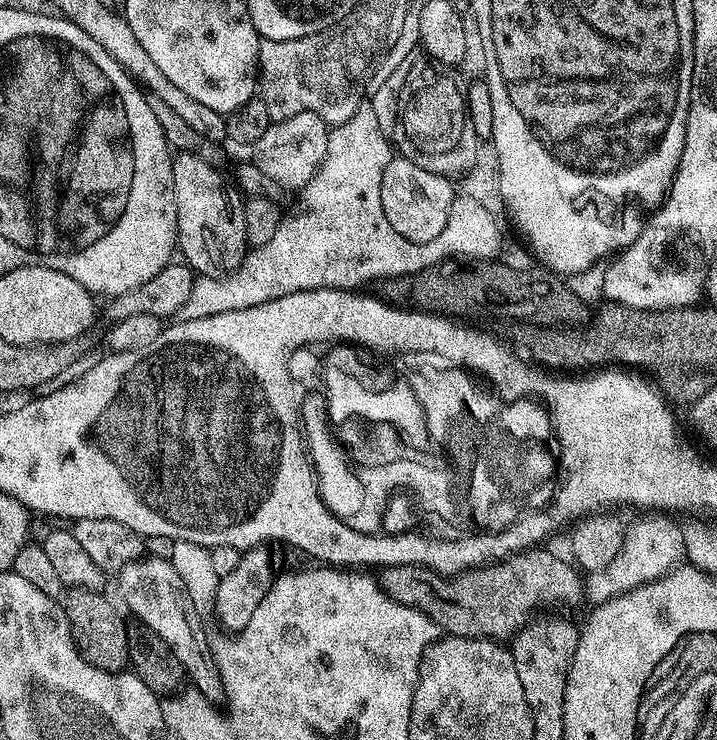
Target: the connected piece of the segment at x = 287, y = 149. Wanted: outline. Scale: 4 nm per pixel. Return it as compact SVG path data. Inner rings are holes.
M303 112L294 114L294 118L277 120L268 127L266 134L262 134L262 138L258 138L256 144L251 145L251 163L256 164L258 170L266 174L266 178L274 178L274 182L278 182L281 189L302 190L320 169L320 163L326 154L329 131L330 125L313 112Z

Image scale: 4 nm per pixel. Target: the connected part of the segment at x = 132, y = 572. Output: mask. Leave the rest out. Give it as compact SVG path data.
M145 555L143 558L139 558L136 560L131 560L127 565L122 567L118 573L118 579L120 579L120 596L124 599L124 604L129 608L130 611L133 612L135 619L139 621L139 623L145 624L146 626L150 626L150 630L154 630L154 634L158 634L162 638L162 642L166 642L166 646L170 646L170 650L174 650L174 658L178 658L178 662L180 665L184 667L187 679L191 682L193 687L196 687L204 696L209 698L218 698L223 695L223 684L220 678L220 671L216 666L216 660L212 656L212 645L210 643L210 635L208 636L208 632L204 629L204 624L202 621L202 614L200 611L194 606L194 602L190 598L190 594L186 590L186 586L182 582L182 578L178 578L178 570L174 570L174 566L172 565L171 559L163 560L162 557L156 557L152 555Z

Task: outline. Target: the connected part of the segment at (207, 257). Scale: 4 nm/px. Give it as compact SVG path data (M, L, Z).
M189 152L173 155L172 177L174 178L174 206L176 207L176 243L183 263L193 273L202 276L224 276L233 272L244 260L248 248L246 242L246 218L244 217L244 200L235 187L228 188L223 180L221 169L211 168L202 158Z

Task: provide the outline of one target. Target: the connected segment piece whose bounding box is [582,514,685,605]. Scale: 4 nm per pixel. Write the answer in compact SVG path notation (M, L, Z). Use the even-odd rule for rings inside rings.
M644 514L641 520L630 523L624 529L624 540L620 549L610 558L610 562L597 572L588 572L583 577L582 588L592 599L593 605L603 603L612 596L618 596L638 584L656 579L657 576L673 568L685 559L684 529L675 524L668 514Z

